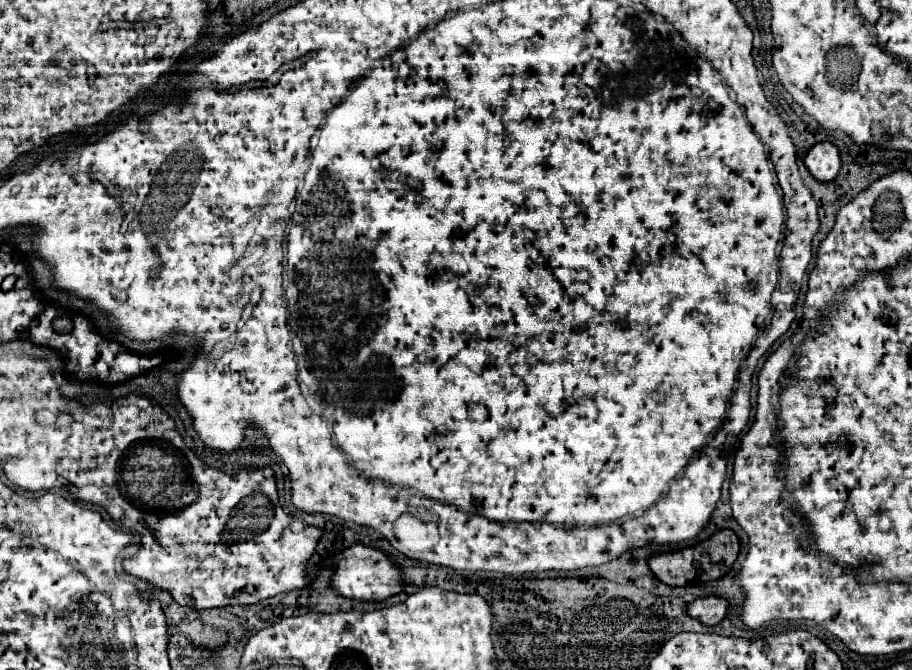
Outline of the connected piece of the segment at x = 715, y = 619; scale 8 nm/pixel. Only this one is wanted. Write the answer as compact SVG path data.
M705 597L687 603L685 613L703 625L717 625L727 615L727 601L721 597Z

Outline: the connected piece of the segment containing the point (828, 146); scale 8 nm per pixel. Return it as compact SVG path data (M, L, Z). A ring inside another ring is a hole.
M821 141L815 143L809 153L805 155L805 165L809 173L819 179L819 181L831 181L841 169L841 159L839 159L839 149L831 141Z

